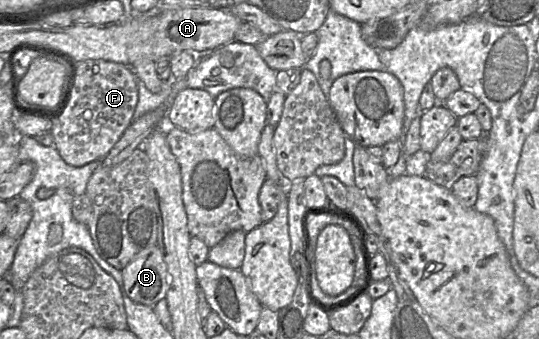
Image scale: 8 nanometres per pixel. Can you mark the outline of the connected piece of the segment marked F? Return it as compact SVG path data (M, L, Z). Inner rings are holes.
M102 59L75 62L71 95L63 113L53 120L54 147L69 165L102 161L133 121L138 101L137 78L131 67Z

